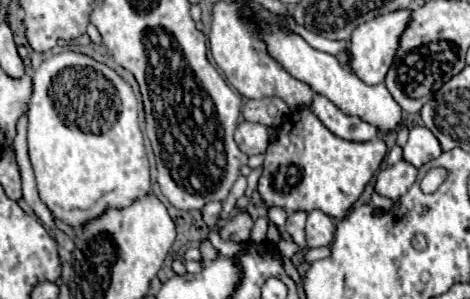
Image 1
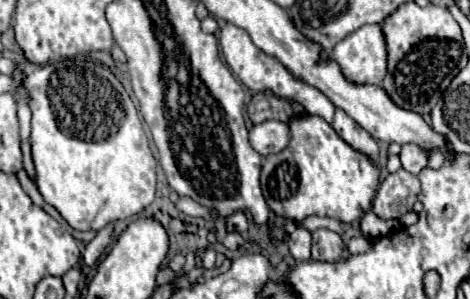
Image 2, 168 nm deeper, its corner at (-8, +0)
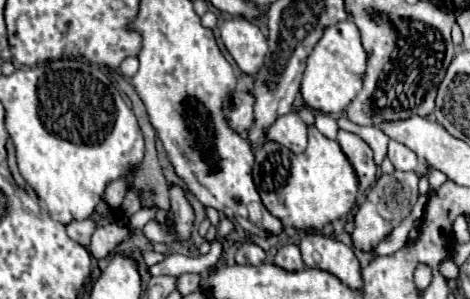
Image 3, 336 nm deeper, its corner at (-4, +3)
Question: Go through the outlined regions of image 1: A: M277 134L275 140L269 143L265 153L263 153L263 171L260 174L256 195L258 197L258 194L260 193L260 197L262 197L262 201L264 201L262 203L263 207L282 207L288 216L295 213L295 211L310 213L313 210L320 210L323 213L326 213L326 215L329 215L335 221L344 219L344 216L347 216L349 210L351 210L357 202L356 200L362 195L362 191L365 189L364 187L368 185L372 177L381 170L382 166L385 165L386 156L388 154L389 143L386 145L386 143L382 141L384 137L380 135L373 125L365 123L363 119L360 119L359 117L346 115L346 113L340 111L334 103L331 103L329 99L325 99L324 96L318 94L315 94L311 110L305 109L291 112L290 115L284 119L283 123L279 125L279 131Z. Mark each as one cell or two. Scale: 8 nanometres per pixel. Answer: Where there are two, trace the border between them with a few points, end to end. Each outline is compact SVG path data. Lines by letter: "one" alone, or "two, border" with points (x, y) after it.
A: two, border (311, 109), (315, 116), (331, 132), (341, 138), (367, 141), (380, 135)

